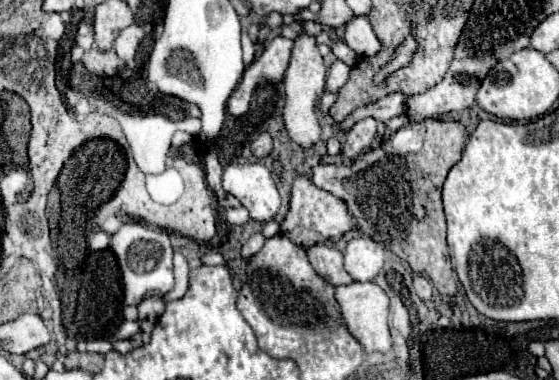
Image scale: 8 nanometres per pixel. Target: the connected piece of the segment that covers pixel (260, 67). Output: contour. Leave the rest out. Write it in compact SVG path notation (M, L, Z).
M274 38L260 58L256 58L244 72L240 84L236 86L234 94L228 100L228 112L232 116L246 114L246 104L250 104L250 96L256 90L256 86L278 86L286 74L286 66L290 62L294 42L288 38Z

